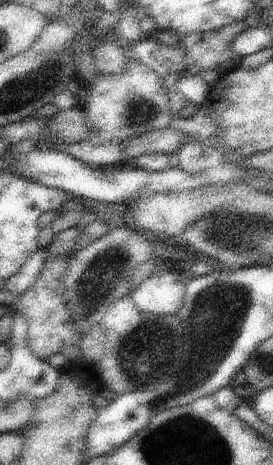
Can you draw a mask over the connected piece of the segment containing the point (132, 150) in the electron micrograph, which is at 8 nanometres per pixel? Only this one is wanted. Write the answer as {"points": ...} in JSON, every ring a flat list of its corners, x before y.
{"points":[[169,126,165,129,155,129,147,133,141,133,136,137,131,137,129,141,122,145,122,148,125,150,125,158,129,164,135,158,151,152,161,152,173,158,182,146,183,137,184,133,181,130]]}

